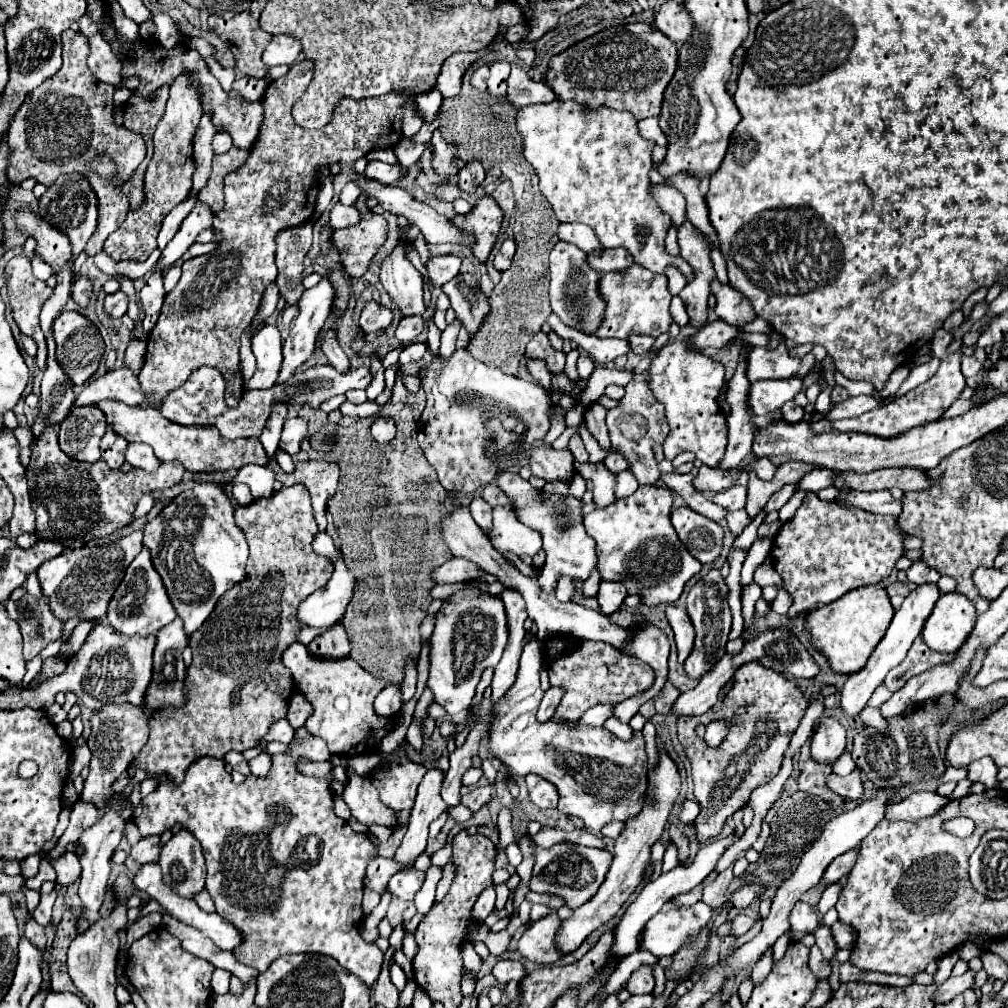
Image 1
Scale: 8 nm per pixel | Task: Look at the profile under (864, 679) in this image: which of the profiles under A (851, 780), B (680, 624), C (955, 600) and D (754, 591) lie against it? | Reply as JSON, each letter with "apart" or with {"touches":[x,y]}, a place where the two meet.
{"A":"apart","B":"apart","C":{"touches":[928,615]},"D":"apart"}

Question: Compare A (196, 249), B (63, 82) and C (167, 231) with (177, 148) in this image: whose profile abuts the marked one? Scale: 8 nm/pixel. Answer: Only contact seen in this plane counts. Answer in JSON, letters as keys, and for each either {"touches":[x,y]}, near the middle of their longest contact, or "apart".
{"A":"apart","B":{"touches":[115,230]},"C":{"touches":[166,215]}}

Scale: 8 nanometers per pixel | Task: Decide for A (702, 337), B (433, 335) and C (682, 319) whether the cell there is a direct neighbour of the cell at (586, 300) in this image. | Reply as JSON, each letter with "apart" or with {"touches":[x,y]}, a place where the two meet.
{"A":"apart","B":"apart","C":"apart"}

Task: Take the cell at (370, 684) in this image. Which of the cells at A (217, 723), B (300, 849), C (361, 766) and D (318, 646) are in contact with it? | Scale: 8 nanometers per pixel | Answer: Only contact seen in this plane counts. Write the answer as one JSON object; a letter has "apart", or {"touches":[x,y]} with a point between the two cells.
{"A":{"touches":[287,666]},"B":{"touches":[319,737]},"C":{"touches":[360,755]},"D":{"touches":[324,657]}}

